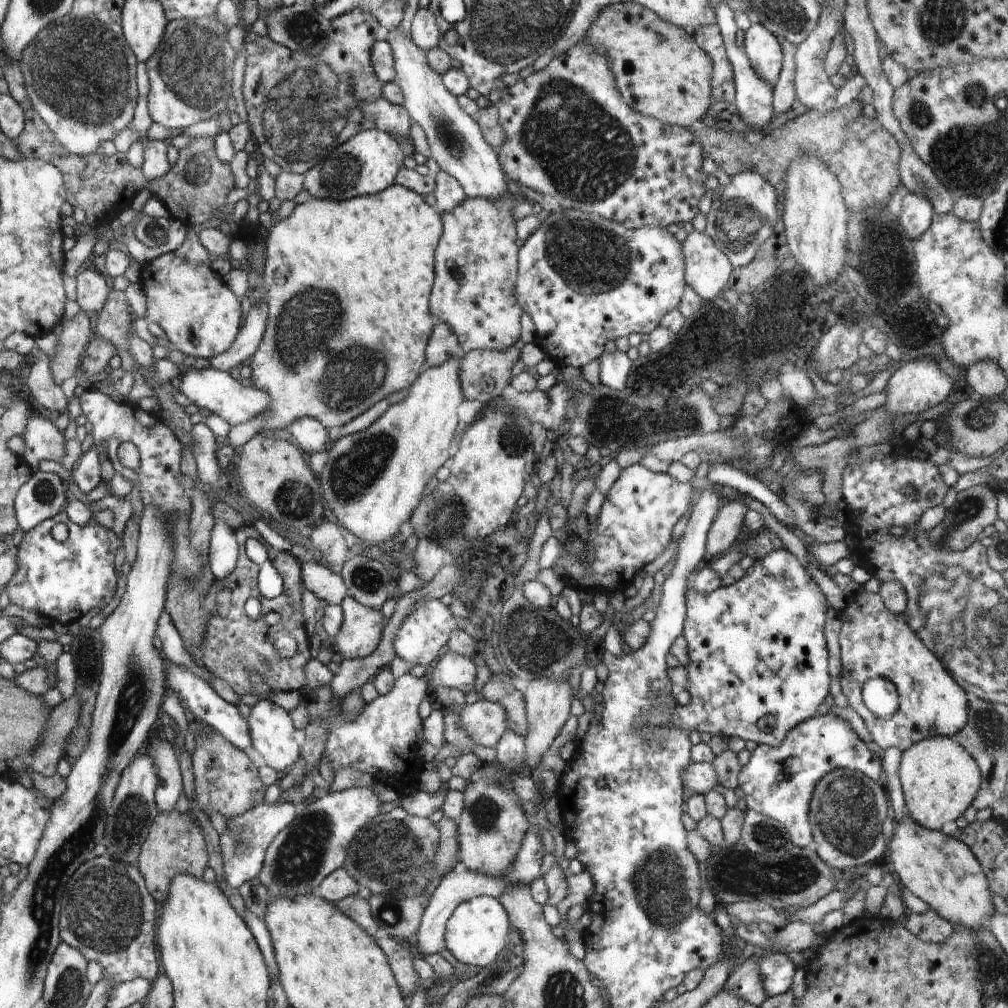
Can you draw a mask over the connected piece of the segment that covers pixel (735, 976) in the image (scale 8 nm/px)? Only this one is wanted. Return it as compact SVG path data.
M755 949L754 955L744 960L734 972L729 974L724 986L743 1001L757 1007L760 1007L764 1000L767 999L761 981L761 974L757 967L757 956L763 952L763 949Z

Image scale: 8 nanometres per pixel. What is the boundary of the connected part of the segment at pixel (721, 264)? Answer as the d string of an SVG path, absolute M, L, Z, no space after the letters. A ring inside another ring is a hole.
M692 231L682 246L686 285L697 292L704 302L721 294L733 269L730 260L716 248L705 231Z

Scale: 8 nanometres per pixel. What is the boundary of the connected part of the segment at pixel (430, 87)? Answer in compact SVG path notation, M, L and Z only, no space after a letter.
M396 28L392 32L394 38L389 42L395 60L395 71L397 72L397 83L404 94L402 106L408 111L412 122L417 122L425 132L433 158L438 166L458 180L460 186L468 197L485 199L506 199L509 198L509 190L504 182L504 171L495 149L489 144L481 132L477 121L461 107L460 101L445 87L444 77L438 73L427 60L425 53L413 43L410 36L405 36Z

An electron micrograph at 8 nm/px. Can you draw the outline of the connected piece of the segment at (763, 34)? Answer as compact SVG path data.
M752 23L745 31L743 49L753 69L769 84L774 86L782 68L782 48L774 36L760 23Z

